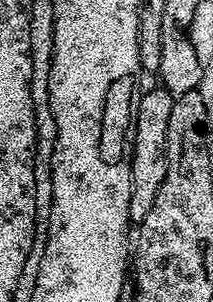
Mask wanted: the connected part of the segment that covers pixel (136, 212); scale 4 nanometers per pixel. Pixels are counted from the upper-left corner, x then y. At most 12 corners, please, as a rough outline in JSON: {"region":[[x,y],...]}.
{"region":[[174,94],[135,101],[130,222],[147,219],[167,175]]}

